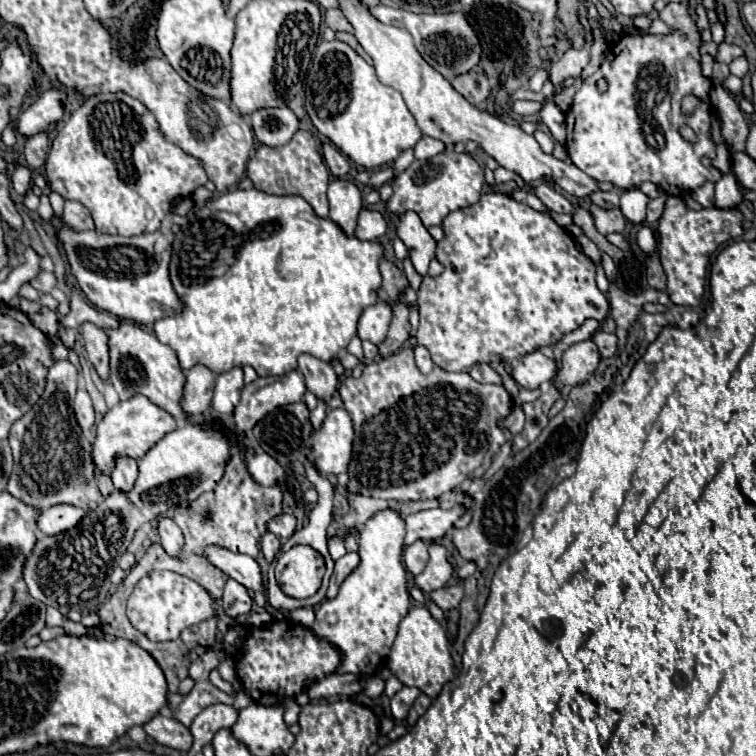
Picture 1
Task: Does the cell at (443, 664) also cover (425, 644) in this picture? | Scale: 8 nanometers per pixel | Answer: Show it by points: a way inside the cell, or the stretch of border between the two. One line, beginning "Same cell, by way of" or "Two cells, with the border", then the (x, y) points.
Same cell, by way of (434, 654)

